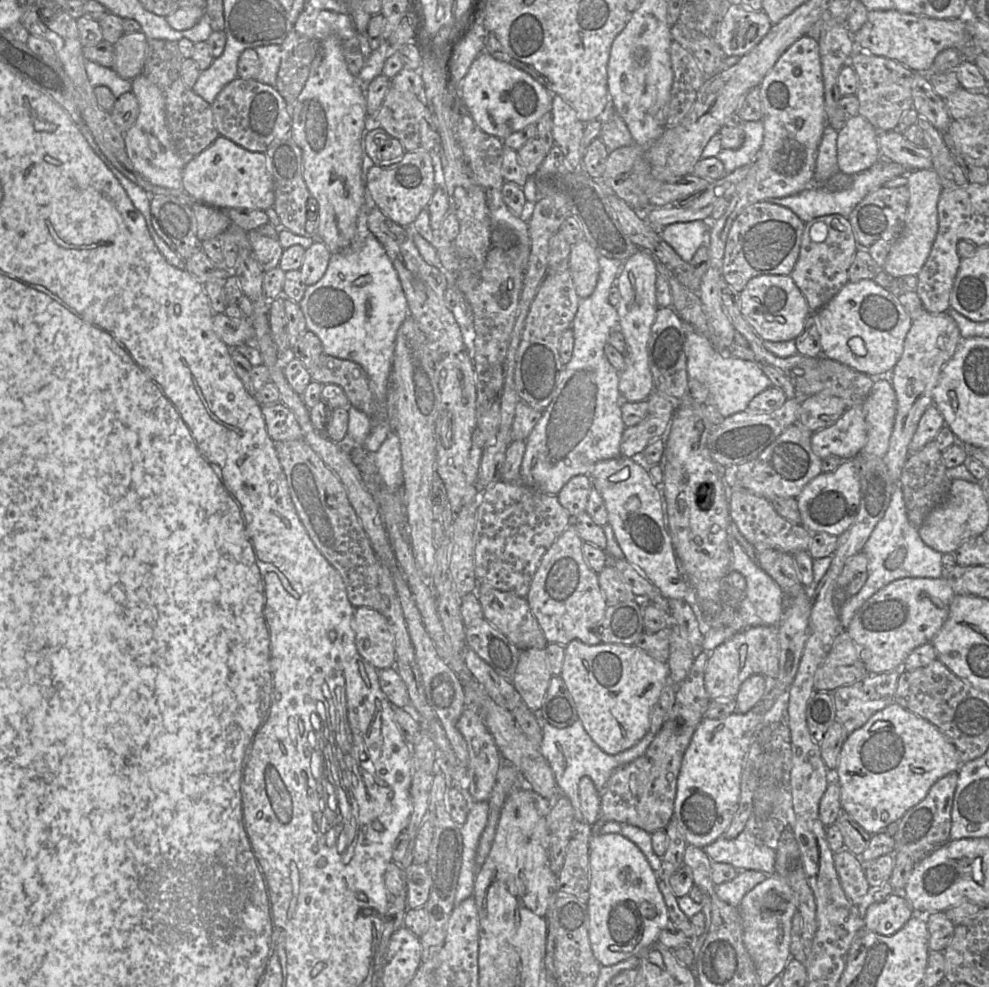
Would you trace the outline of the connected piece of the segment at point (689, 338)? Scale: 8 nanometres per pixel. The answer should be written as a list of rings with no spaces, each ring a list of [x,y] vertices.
[[[683,322],[683,329],[686,334],[688,378],[697,380],[707,387],[709,402],[706,405],[711,405],[724,418],[746,410],[756,395],[772,386],[759,362],[736,358],[726,352],[717,351],[709,338],[702,336],[686,322]]]

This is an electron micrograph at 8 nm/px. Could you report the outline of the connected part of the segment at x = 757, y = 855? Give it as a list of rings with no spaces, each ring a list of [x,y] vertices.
[[[754,815],[735,839],[728,840],[722,836],[703,850],[711,861],[730,864],[738,871],[757,870],[767,875],[775,874],[776,849],[771,849],[759,839]]]

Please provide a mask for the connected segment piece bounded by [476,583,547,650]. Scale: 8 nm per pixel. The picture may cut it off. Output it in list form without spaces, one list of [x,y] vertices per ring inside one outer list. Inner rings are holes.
[[[478,584],[477,597],[483,611],[483,617],[503,633],[519,650],[545,648],[547,640],[533,615],[526,597],[520,597],[511,591],[501,591],[488,584]]]

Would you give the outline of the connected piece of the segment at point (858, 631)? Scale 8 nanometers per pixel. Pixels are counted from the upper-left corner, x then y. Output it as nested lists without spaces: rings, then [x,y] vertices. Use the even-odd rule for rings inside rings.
[[[902,578],[895,580],[871,596],[854,614],[847,633],[860,650],[860,658],[868,674],[901,670],[905,659],[916,647],[931,642],[949,613],[955,592],[948,580],[940,578]]]

